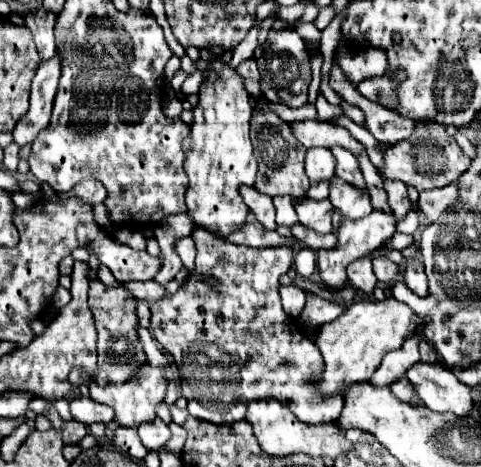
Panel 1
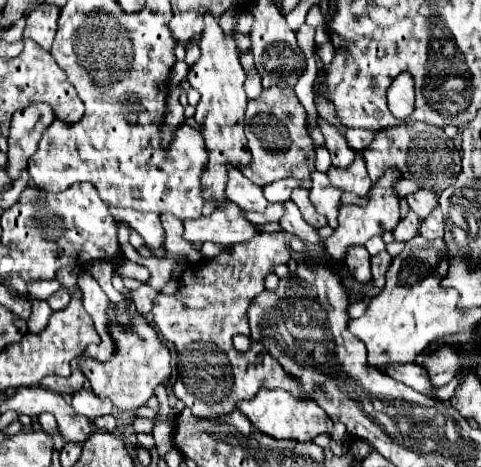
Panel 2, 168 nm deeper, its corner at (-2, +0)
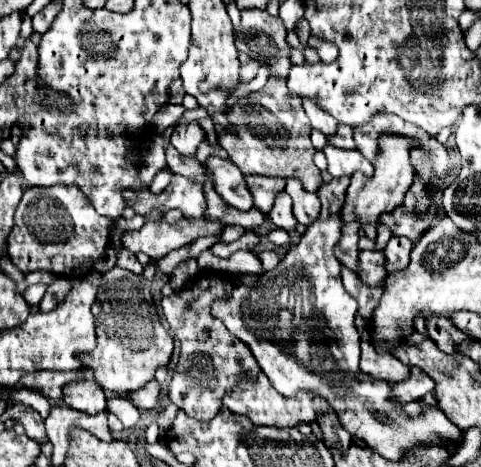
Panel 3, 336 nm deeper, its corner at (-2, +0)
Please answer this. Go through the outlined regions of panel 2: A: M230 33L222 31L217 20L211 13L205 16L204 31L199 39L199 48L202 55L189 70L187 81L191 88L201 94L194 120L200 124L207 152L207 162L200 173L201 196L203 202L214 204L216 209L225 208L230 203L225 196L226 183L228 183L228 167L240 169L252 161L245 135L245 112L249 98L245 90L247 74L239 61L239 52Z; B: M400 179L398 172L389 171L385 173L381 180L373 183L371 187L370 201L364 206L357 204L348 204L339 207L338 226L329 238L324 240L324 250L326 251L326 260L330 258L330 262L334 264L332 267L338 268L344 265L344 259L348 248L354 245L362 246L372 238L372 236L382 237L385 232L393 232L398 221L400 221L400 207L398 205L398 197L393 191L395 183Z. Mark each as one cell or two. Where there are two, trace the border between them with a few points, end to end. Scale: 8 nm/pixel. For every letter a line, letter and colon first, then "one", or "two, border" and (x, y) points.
A: one
B: one

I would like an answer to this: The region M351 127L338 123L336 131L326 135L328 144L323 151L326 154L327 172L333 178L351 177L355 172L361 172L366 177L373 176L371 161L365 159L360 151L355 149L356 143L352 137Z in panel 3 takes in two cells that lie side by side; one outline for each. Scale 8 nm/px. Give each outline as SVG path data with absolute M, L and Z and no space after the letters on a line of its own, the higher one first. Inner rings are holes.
M338 123L336 131L331 135L326 135L326 140L330 145L337 148L343 148L346 150L353 150L356 147L356 143L352 137L351 127L347 127L345 124Z
M326 144L323 148L324 154L326 154L327 172L332 175L333 178L340 179L341 177L351 177L355 172L361 172L366 177L373 176L373 167L371 161L365 159L360 151L356 149L346 150L343 148L337 148Z

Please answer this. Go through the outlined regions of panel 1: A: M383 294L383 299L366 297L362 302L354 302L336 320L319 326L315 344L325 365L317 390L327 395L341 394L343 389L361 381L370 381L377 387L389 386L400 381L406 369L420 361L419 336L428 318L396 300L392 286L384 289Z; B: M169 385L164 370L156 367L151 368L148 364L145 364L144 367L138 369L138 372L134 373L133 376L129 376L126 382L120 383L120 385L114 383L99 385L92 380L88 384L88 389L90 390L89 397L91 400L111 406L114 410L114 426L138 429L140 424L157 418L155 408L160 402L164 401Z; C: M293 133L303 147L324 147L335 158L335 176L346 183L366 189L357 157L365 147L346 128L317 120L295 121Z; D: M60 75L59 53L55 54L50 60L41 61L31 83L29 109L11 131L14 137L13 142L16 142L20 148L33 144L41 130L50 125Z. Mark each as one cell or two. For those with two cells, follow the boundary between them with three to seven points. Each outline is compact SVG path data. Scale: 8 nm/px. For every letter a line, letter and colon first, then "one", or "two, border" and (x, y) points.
A: two, border (419, 335), (415, 334), (398, 349), (388, 351), (371, 375), (370, 380)
B: one
C: two, border (329, 149), (332, 146), (345, 147), (357, 156)
D: one

